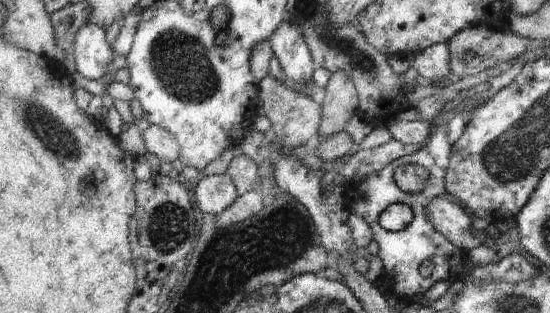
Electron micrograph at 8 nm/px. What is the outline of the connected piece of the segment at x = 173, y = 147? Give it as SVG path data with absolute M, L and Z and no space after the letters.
M152 124L142 132L142 137L148 151L157 154L165 162L173 163L182 159L181 144L167 128Z

